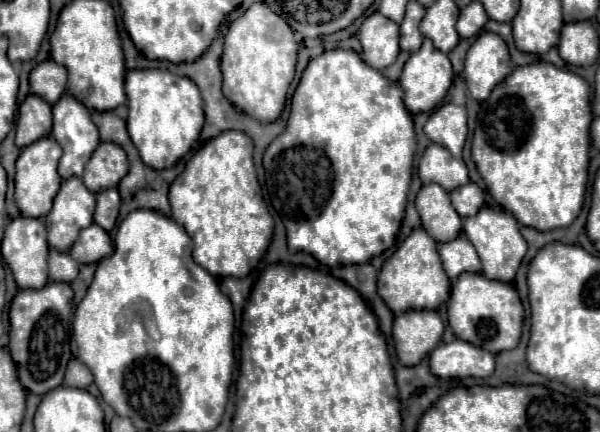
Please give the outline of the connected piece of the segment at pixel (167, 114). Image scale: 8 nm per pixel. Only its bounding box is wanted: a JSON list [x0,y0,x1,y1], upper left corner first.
[125,70,205,170]

